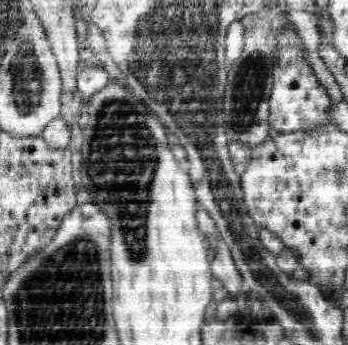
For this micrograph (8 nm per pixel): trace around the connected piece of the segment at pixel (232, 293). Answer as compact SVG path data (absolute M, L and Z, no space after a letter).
M216 237L214 248L216 248L216 255L210 261L211 273L213 277L222 281L223 287L228 291L228 297L235 299L238 293L244 291L244 280L233 258L228 255L229 249L224 240Z

